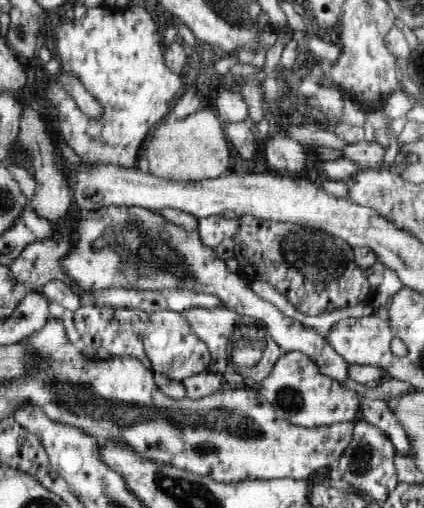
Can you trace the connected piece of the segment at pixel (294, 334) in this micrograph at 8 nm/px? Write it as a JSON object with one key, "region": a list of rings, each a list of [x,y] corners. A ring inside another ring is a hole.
{"region":[[[138,207],[82,210],[74,242],[68,254],[58,260],[58,266],[64,275],[76,283],[80,293],[102,292],[106,289],[186,289],[216,295],[227,309],[261,321],[262,328],[272,335],[272,339],[283,349],[282,352],[300,351],[308,354],[321,372],[341,383],[350,378],[349,362],[336,353],[335,348],[318,332],[285,316],[274,303],[260,298],[238,273],[228,270],[226,262],[199,238],[199,227],[187,230],[177,226],[158,210]],[[144,226],[148,226],[148,230],[144,230]]]}

